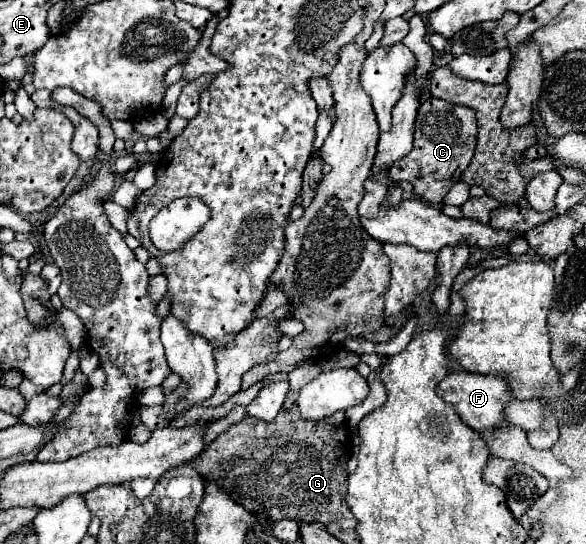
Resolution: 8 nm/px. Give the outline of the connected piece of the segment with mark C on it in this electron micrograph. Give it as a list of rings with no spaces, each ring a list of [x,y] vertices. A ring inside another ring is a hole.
[[[429,97],[421,103],[415,119],[415,143],[409,155],[395,161],[389,169],[391,181],[409,181],[417,197],[431,205],[441,205],[443,197],[461,179],[461,173],[467,169],[477,137],[477,119],[475,111],[465,105],[455,105],[443,99]]]

